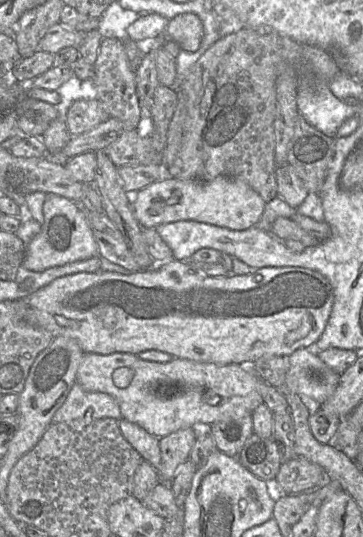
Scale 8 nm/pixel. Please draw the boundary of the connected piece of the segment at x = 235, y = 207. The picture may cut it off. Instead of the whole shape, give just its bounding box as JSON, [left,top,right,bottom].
[132,176,265,230]

